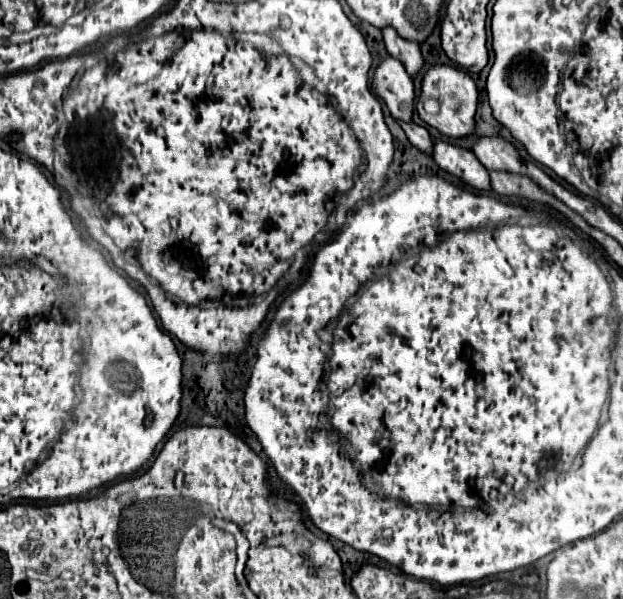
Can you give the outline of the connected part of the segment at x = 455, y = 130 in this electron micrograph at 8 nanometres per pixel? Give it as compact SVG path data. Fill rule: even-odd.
M435 65L423 77L423 87L421 87L421 97L417 101L417 111L419 111L419 117L427 125L435 127L443 135L447 135L451 139L463 139L463 137L469 137L475 133L477 99L479 99L479 91L475 87L473 79L469 77L469 73L455 69L455 67L449 67L449 65ZM425 99L435 99L441 107L439 113L427 113L423 107Z

